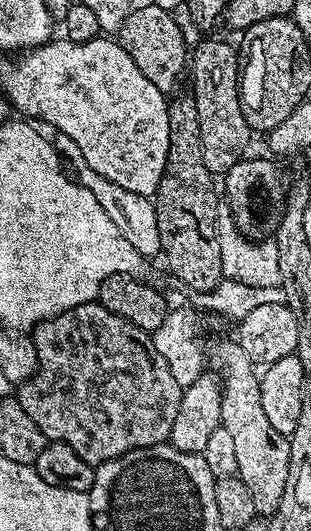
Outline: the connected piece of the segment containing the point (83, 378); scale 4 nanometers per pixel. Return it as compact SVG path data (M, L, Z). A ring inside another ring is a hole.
M94 301L40 323L34 328L34 338L33 358L37 369L33 379L22 387L21 392L18 391L17 397L25 412L29 412L29 420L41 428L47 439L69 444L81 460L93 467L128 454L130 450L146 450L170 439L184 387L173 380L169 366L155 351L152 335L148 331L129 324Z

